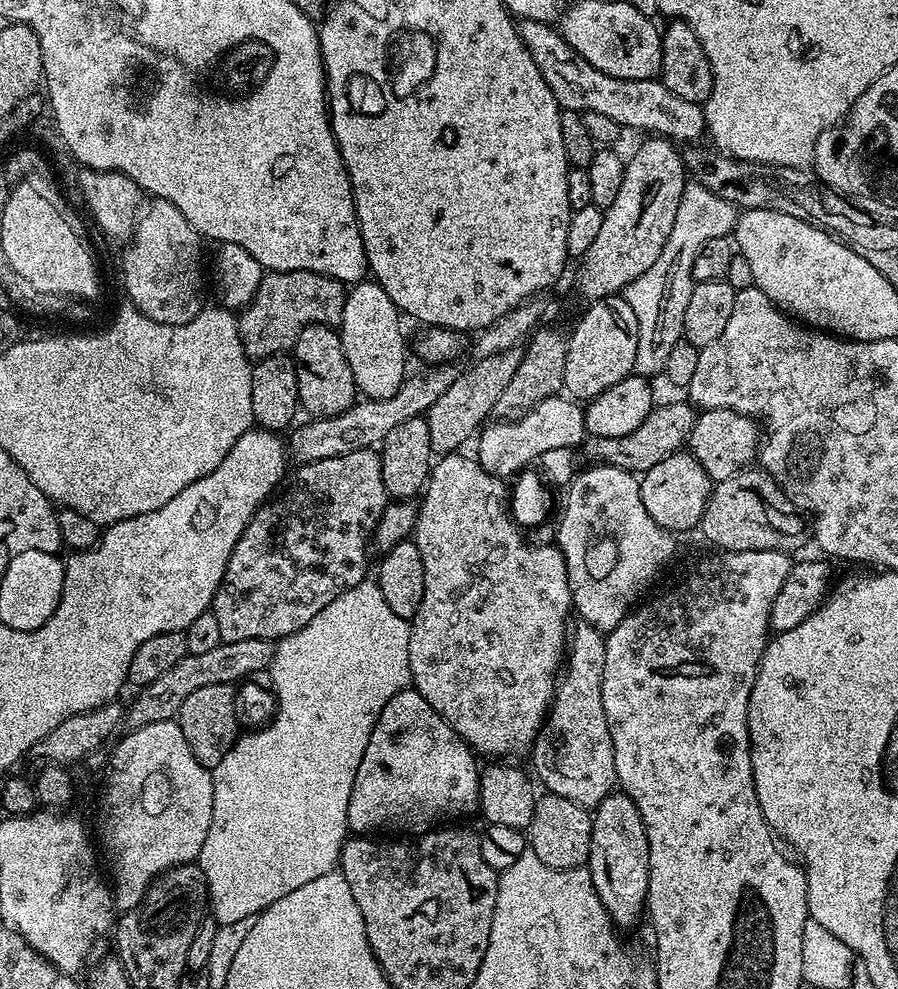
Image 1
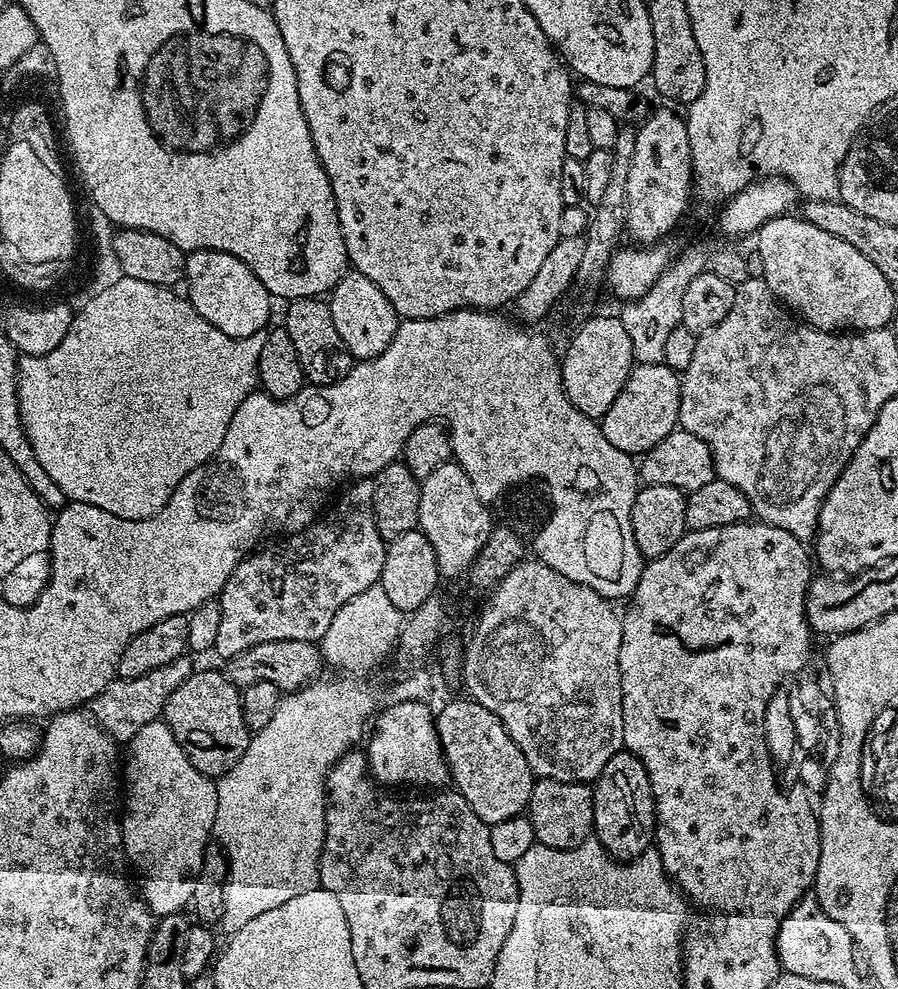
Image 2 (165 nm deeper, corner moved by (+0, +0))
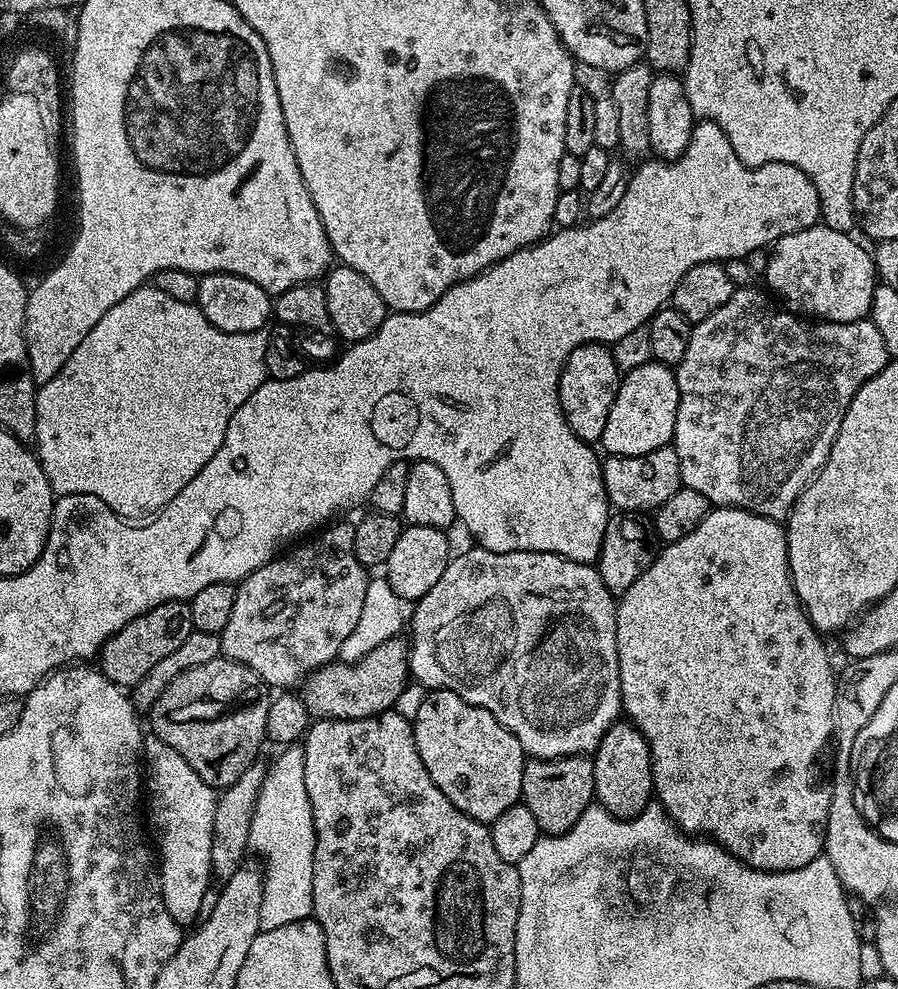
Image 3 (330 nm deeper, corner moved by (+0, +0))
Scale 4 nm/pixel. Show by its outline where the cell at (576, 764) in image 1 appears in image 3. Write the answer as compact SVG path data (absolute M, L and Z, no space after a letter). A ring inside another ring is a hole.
M472 546L469 552L464 552L461 556L453 555L448 561L442 578L438 578L438 582L431 590L426 590L426 594L422 599L415 601L413 608L416 609L410 612L412 636L410 635L410 647L408 650L411 679L415 683L417 680L418 683L425 684L425 689L435 690L437 688L445 688L454 694L458 694L466 702L470 702L474 706L482 706L486 710L490 710L490 714L494 714L494 718L498 718L498 722L502 722L502 726L506 726L506 730L510 730L510 734L514 734L514 738L518 738L518 742L523 746L525 753L529 757L537 760L557 760L563 756L588 756L595 753L596 748L606 734L606 730L610 730L610 726L621 719L622 716L622 705L620 703L620 667L618 666L618 642L616 641L616 606L617 601L614 599L612 592L606 590L599 571L592 564L574 562L573 560L566 559L564 556L550 554L549 552L495 552L494 550L486 550L479 546Z

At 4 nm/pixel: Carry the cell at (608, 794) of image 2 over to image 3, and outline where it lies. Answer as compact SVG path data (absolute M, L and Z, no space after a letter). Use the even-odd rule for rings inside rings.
M621 718L606 730L602 742L591 757L594 766L595 799L610 814L632 820L648 807L654 796L652 787L652 755L650 746L636 725Z

